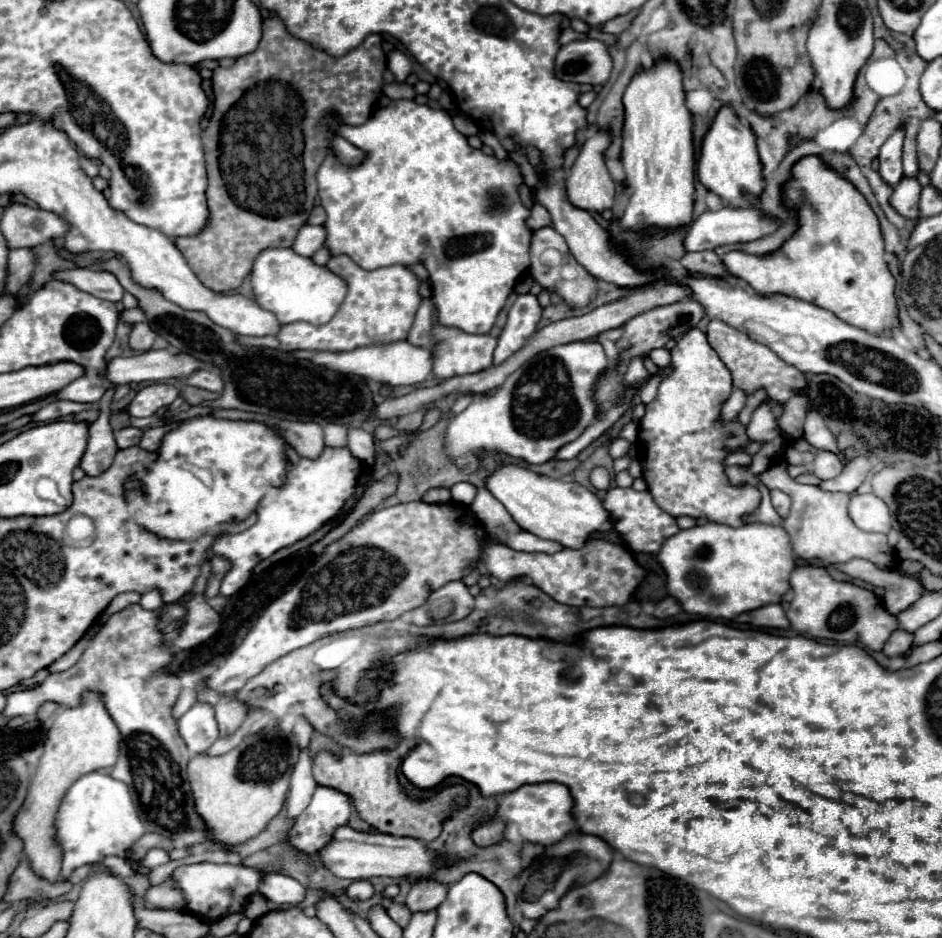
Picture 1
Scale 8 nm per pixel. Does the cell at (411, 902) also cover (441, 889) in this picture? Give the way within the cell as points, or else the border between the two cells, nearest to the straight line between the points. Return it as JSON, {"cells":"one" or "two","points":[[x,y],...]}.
{"cells":"one","points":[[420,891]]}

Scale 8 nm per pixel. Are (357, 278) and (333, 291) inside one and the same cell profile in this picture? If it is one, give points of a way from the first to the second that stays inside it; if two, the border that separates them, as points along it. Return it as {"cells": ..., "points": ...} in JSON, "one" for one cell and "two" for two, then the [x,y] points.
{"cells":"two","points":[[281,326],[297,322],[325,325],[334,317],[348,292],[348,282],[339,273],[334,273],[327,265]]}

